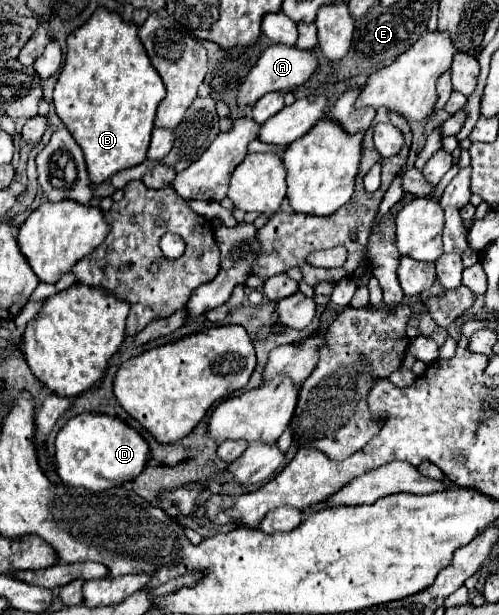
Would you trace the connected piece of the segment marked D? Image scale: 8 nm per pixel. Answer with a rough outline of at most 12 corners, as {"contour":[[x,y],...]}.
{"contour":[[101,413],[55,439],[61,481],[105,491],[143,471],[149,445]]}

